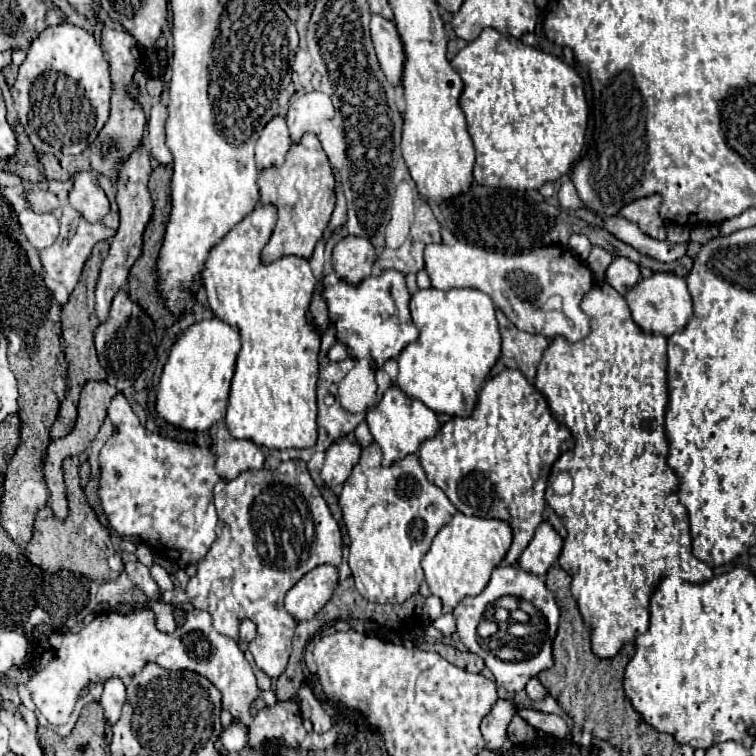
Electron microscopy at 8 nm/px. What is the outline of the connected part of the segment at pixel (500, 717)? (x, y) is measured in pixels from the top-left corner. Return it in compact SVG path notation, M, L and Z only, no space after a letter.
M498 700L490 714L482 720L482 736L486 740L486 748L498 752L506 742L506 728L514 716L514 702L512 700Z

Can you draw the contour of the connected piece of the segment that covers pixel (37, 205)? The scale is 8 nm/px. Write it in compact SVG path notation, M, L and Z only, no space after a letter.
M48 190L28 192L26 198L28 198L28 202L30 202L30 208L36 210L36 212L54 212L54 210L60 206L58 198L56 198L52 192L48 192Z

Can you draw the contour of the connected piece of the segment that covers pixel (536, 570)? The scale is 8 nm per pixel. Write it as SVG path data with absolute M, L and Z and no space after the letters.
M542 522L536 528L536 534L534 534L532 542L522 552L518 564L526 572L542 576L558 560L560 552L562 552L562 538L560 538L560 534L548 522Z

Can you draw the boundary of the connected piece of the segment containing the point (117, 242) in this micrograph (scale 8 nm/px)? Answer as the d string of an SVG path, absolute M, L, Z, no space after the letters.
M132 152L132 156L126 162L122 162L122 166L120 166L120 174L118 174L118 182L116 182L116 200L118 200L118 208L120 208L120 228L116 230L116 236L110 244L110 252L100 266L100 278L96 284L98 322L104 322L108 318L108 310L110 310L110 302L112 302L114 294L126 284L128 272L142 252L142 232L144 232L144 228L152 216L152 200L150 200L150 192L148 192L150 172L152 172L152 168L150 168L148 152Z

